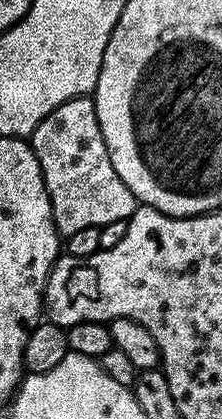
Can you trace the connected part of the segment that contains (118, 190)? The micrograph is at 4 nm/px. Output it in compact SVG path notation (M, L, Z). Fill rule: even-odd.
M91 96L71 97L66 103L57 105L56 109L50 111L46 119L42 119L38 127L32 131L30 144L42 167L52 218L61 238L67 239L86 227L101 230L110 223L127 221L138 208L136 196L132 194L130 187L126 187L126 183L122 183L118 171L114 171L114 163L110 163L110 151L106 147L106 139L102 139L96 102Z

